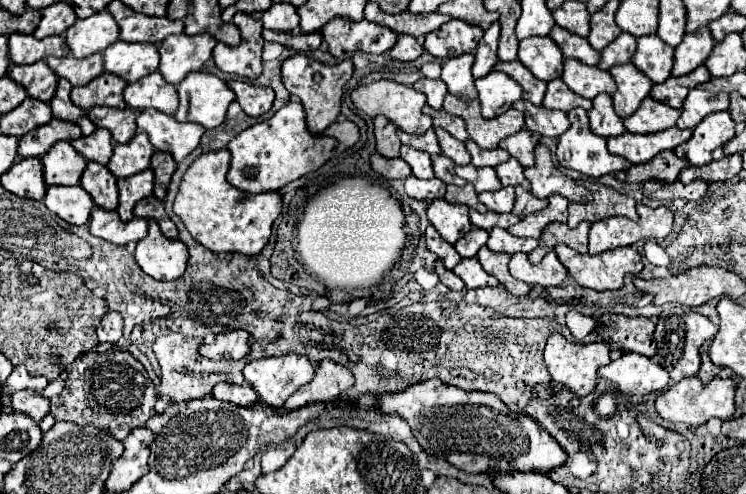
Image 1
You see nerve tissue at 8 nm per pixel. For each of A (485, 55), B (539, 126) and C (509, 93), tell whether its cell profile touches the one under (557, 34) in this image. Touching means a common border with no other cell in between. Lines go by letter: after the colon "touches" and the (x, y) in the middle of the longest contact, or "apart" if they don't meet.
A: apart
B: apart
C: apart

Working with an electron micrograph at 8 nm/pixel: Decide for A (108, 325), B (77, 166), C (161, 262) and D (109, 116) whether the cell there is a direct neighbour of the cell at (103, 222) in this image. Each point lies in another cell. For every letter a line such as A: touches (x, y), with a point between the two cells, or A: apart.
A: apart
B: apart
C: touches (147, 231)
D: apart

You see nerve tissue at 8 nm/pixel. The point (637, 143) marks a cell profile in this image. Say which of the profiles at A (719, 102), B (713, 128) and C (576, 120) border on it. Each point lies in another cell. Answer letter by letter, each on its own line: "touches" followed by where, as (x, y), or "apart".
A: touches (684, 128)
B: touches (686, 141)
C: touches (617, 155)

